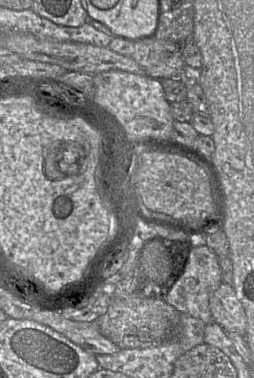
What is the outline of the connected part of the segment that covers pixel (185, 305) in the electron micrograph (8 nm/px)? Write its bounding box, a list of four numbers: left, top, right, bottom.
[164,244,221,324]

